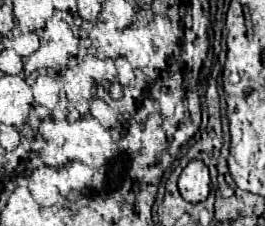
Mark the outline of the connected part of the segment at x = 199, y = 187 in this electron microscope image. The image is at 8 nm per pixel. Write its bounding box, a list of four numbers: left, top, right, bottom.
[178,160,210,204]

